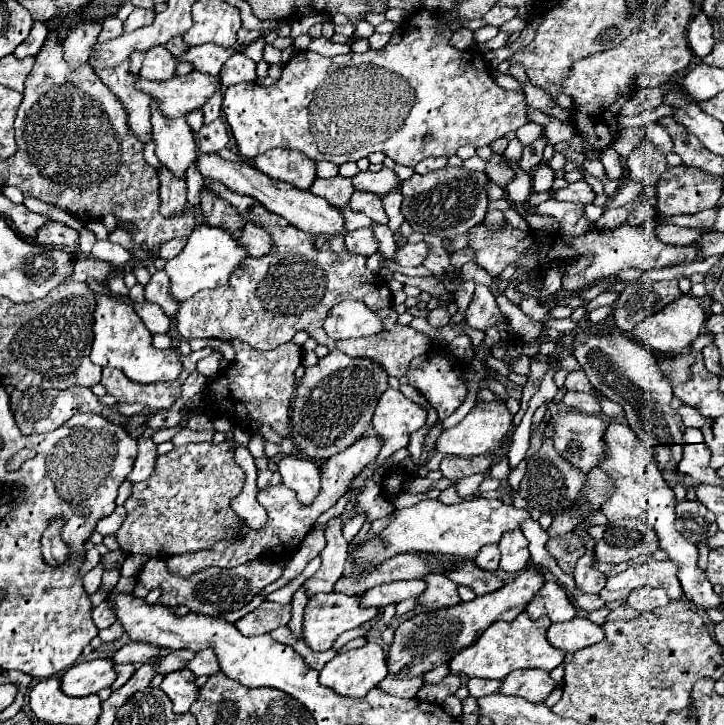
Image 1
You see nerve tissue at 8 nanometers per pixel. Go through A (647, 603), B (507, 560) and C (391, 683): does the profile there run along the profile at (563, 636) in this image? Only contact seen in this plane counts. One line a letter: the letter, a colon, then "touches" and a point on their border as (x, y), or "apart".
A: apart
B: apart
C: apart

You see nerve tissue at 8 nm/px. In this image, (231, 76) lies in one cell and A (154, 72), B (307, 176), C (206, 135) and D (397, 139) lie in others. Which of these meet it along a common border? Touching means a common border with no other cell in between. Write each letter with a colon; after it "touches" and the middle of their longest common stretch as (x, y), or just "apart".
A: apart
B: apart
C: apart
D: touches (241, 82)

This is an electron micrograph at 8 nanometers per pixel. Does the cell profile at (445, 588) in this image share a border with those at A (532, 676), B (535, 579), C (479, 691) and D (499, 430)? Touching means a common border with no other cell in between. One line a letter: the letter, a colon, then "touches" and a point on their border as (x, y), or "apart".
A: apart
B: touches (442, 607)
C: apart
D: apart

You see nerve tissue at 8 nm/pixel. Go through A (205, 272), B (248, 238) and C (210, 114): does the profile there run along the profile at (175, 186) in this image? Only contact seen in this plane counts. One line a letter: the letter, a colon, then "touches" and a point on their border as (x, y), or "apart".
A: touches (186, 190)
B: apart
C: apart

